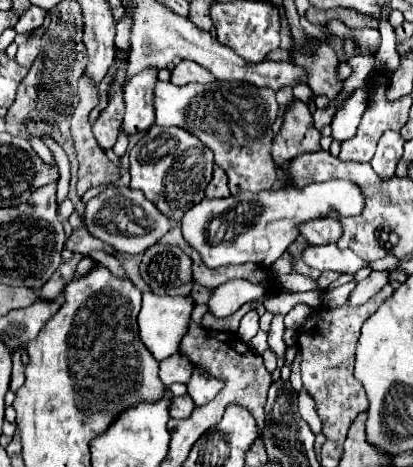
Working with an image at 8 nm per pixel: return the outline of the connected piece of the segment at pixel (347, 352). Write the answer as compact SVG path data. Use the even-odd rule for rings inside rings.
M387 284L367 304L357 306L357 308L347 306L347 304L339 306L335 310L313 308L313 314L309 316L309 320L299 330L297 344L299 344L301 354L303 354L303 362L301 362L303 386L315 398L317 414L319 414L319 418L323 422L323 434L327 436L327 440L343 444L345 436L347 436L347 430L349 430L351 422L355 420L355 416L369 408L365 388L353 374L355 348L357 348L357 338L359 338L363 322L391 294L393 294L393 288Z

